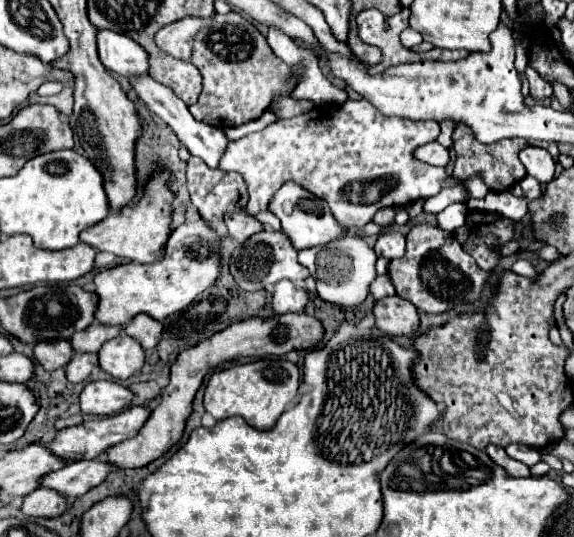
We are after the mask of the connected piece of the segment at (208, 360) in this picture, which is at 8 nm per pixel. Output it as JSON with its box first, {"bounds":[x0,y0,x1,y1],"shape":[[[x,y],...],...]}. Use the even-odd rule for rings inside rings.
{"bounds":[106,314,324,468],"shape":[[[284,314],[284,316],[272,316],[272,318],[248,318],[246,322],[236,322],[234,326],[228,326],[226,330],[202,340],[198,346],[184,350],[176,362],[172,364],[170,372],[170,384],[164,390],[164,394],[158,396],[156,406],[144,424],[144,428],[132,438],[124,440],[122,444],[110,446],[106,450],[106,462],[116,468],[142,468],[166,454],[184,432],[186,418],[192,412],[192,400],[198,388],[202,386],[202,380],[208,372],[216,370],[218,366],[240,360],[240,358],[262,358],[262,356],[284,356],[290,350],[312,350],[316,348],[324,338],[324,326],[318,318],[308,314]]]}

